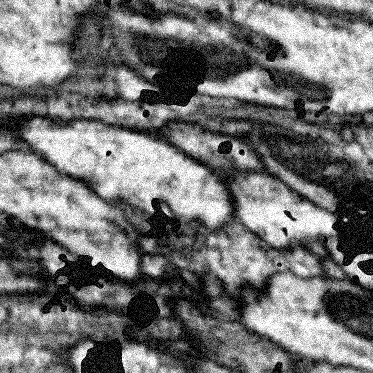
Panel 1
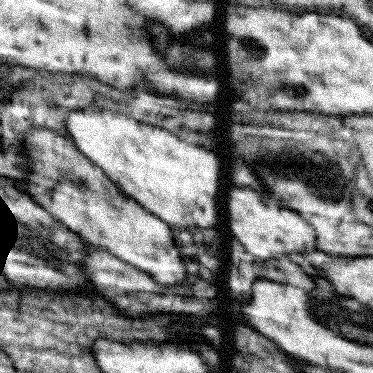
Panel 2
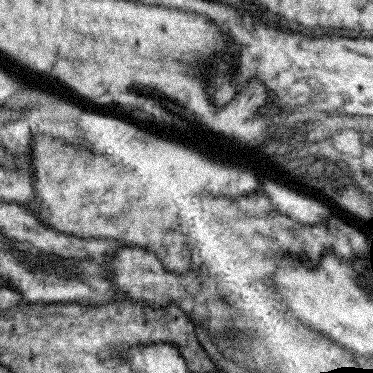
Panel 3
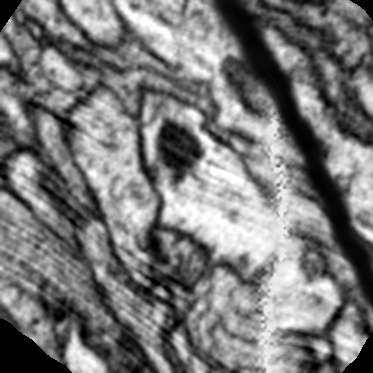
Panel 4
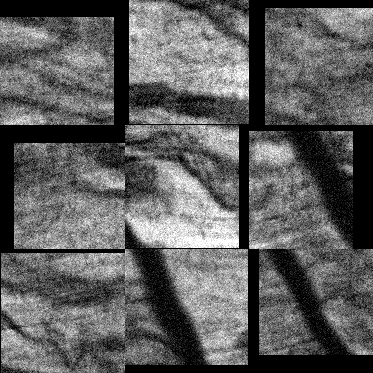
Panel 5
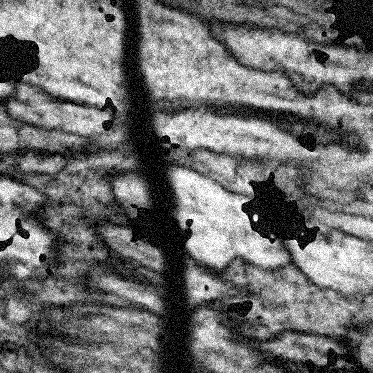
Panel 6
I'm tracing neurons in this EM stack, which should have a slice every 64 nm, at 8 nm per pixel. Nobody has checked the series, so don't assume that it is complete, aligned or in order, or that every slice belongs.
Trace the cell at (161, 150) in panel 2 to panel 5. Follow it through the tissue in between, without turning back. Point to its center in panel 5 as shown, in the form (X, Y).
(168, 207)

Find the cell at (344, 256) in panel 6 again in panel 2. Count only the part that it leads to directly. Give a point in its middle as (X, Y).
(264, 231)

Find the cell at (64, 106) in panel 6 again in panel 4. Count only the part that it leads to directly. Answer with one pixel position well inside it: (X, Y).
(84, 4)

